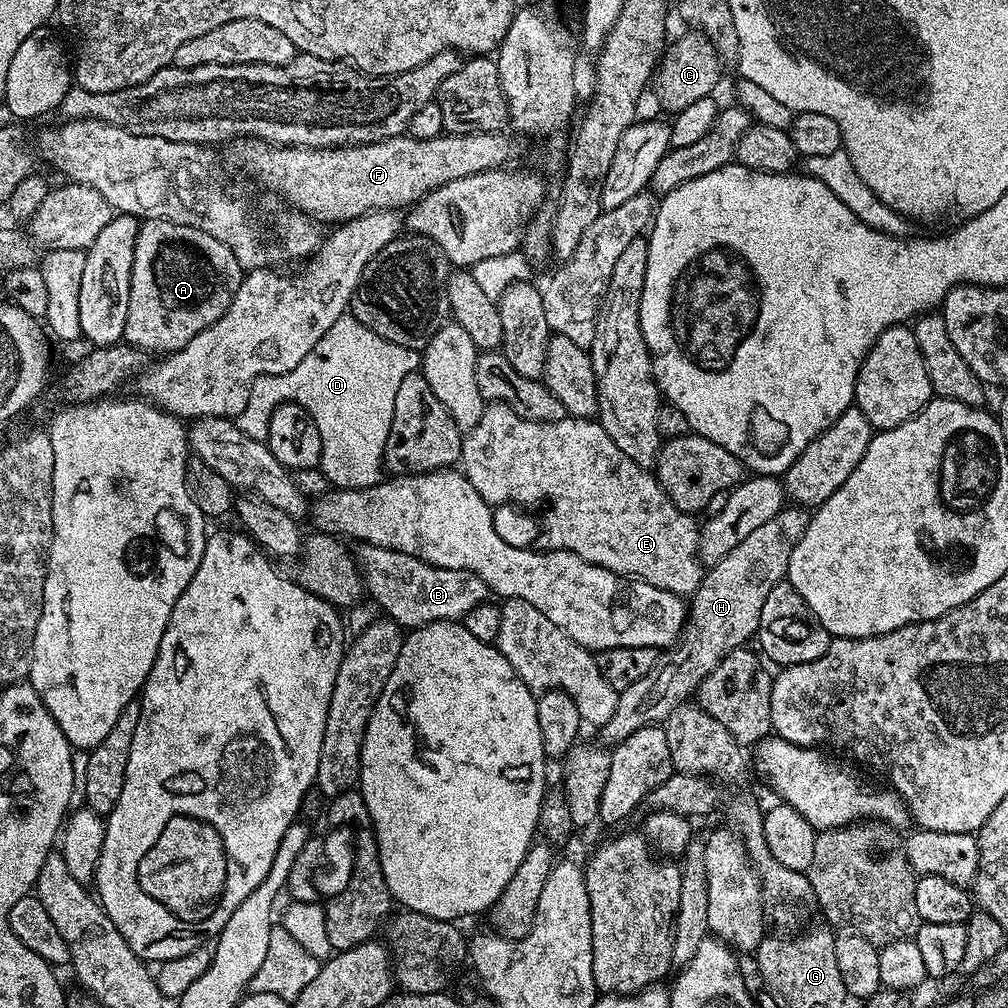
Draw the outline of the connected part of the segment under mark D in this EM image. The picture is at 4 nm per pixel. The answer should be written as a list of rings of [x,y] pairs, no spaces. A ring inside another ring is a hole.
[[[345,314],[318,338],[314,350],[281,376],[260,376],[250,386],[246,407],[235,416],[242,434],[264,440],[266,418],[279,404],[289,402],[302,406],[312,415],[314,426],[322,438],[322,454],[318,465],[328,480],[340,482],[376,482],[384,468],[384,447],[390,438],[390,422],[394,418],[394,397],[406,374],[421,367],[421,353],[403,348],[362,326],[356,317]]]

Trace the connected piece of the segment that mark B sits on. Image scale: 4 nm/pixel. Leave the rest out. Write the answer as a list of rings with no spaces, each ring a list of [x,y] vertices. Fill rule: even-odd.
[[[361,543],[357,548],[360,549],[354,552],[356,565],[360,567],[367,595],[377,609],[387,619],[400,625],[401,629],[421,628],[439,620],[463,621],[464,615],[474,610],[474,606],[489,599],[488,586],[482,582],[482,578],[478,578],[478,574],[470,574],[466,570],[435,568],[433,564],[410,554],[386,550],[373,544]]]

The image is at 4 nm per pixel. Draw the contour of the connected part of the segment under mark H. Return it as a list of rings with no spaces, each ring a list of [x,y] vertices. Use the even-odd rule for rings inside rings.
[[[785,506],[781,512],[774,514],[774,518],[770,518],[770,522],[762,522],[758,530],[753,530],[747,538],[742,538],[742,542],[734,546],[734,550],[730,550],[726,558],[722,558],[722,562],[711,565],[705,571],[698,590],[690,598],[690,607],[687,609],[679,640],[657,655],[654,667],[644,677],[638,678],[638,682],[633,682],[626,686],[626,690],[619,692],[618,706],[614,706],[610,722],[602,725],[602,740],[605,745],[621,744],[630,734],[634,734],[634,730],[663,725],[669,714],[685,703],[691,697],[688,696],[691,692],[693,695],[699,689],[700,683],[710,674],[710,670],[714,670],[714,666],[718,666],[718,662],[722,662],[726,654],[730,654],[735,648],[745,647],[749,643],[748,639],[752,640],[757,635],[762,606],[765,605],[770,590],[786,580],[790,554],[794,554],[794,546],[798,546],[806,530],[808,517],[809,513],[799,506]]]

